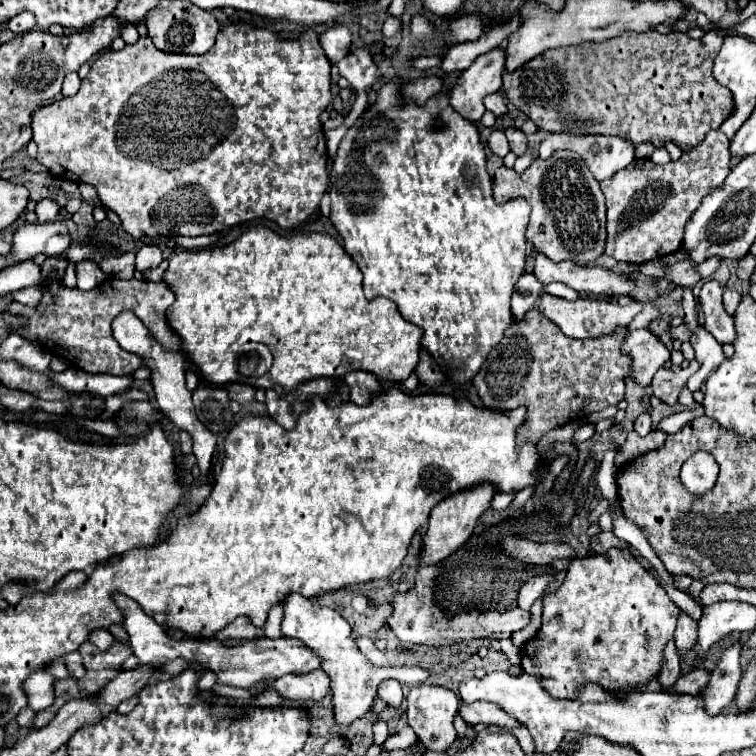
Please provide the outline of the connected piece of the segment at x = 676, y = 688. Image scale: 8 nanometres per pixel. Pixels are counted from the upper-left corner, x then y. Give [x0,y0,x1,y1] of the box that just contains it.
[668,666,708,694]

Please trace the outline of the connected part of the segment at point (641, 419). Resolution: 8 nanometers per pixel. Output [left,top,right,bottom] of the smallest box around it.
[634,410,652,436]

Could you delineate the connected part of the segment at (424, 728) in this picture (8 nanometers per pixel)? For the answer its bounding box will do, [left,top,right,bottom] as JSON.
[408,684,460,752]

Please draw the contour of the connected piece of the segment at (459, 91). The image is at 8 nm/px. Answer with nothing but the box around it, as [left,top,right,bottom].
[450,48,504,122]

